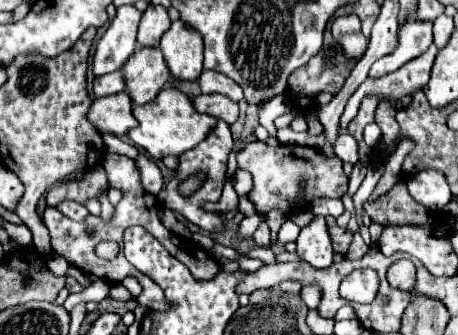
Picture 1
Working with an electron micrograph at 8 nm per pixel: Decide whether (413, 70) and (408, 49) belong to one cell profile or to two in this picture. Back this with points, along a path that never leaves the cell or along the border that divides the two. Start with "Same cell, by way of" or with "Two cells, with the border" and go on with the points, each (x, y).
Two cells, with the border (369, 76), (373, 80), (379, 80), (380, 77), (385, 77), (388, 73), (397, 71), (408, 61), (419, 57), (433, 44)

